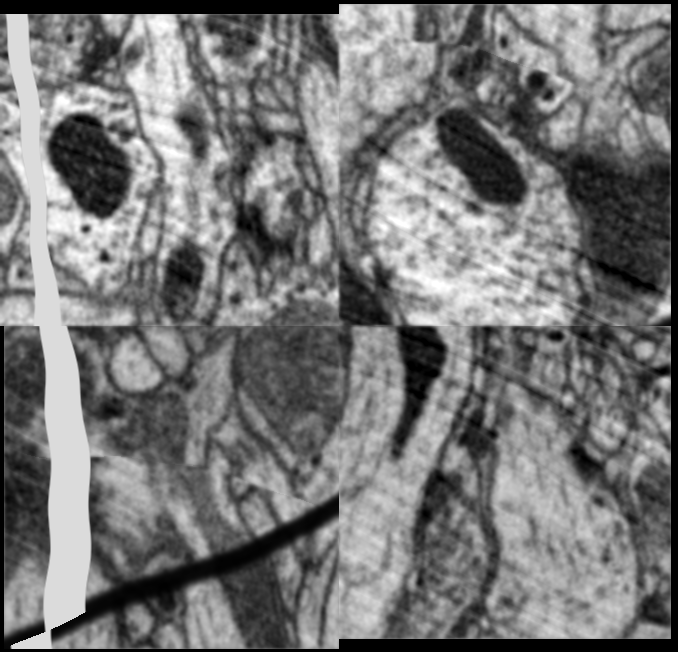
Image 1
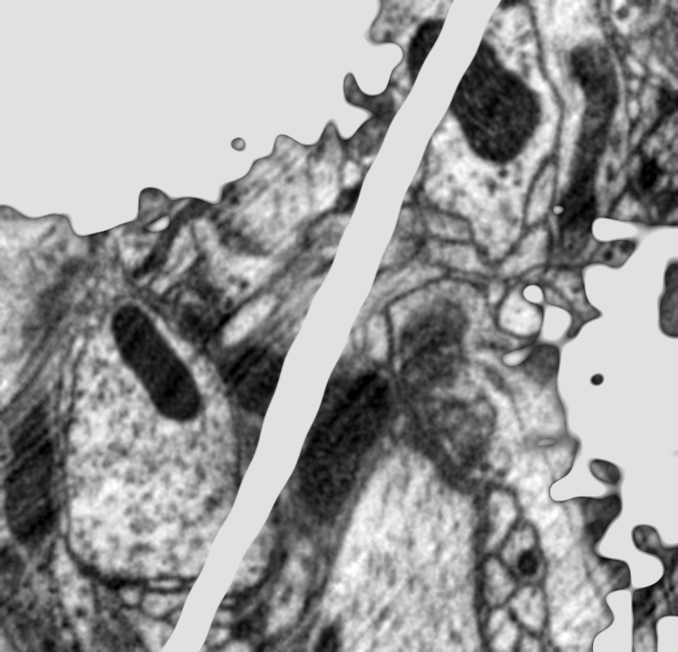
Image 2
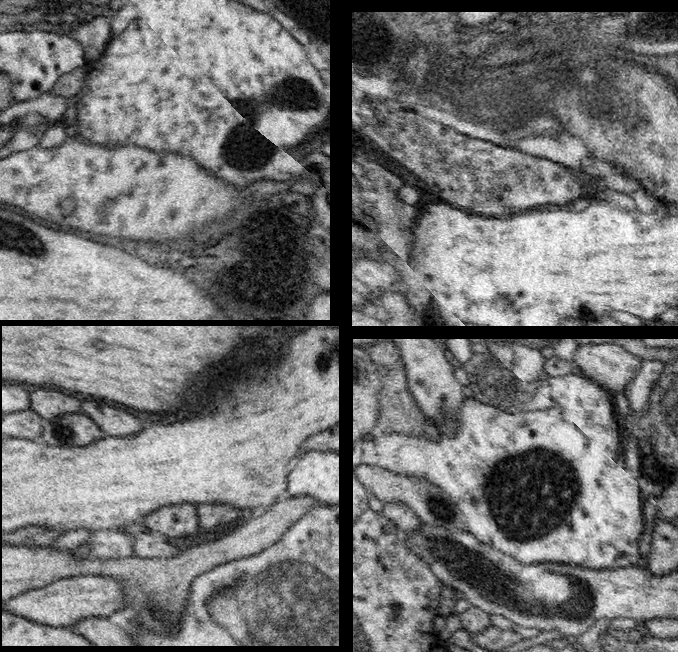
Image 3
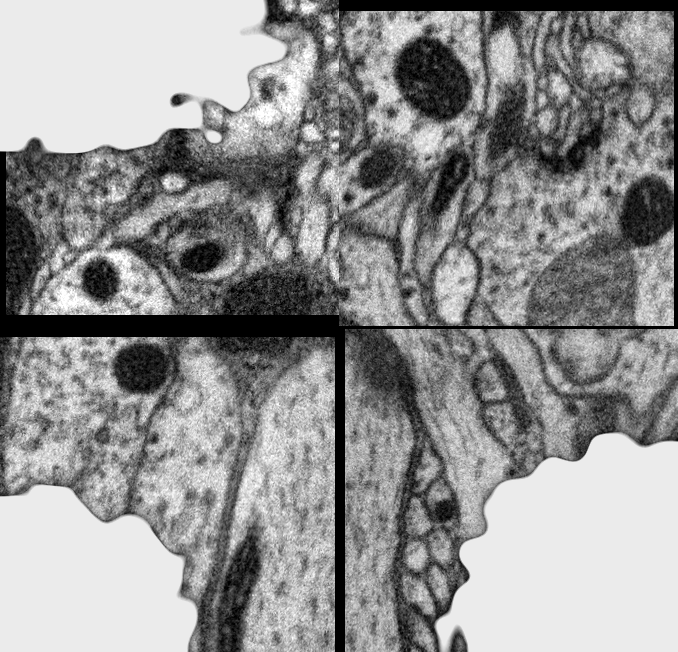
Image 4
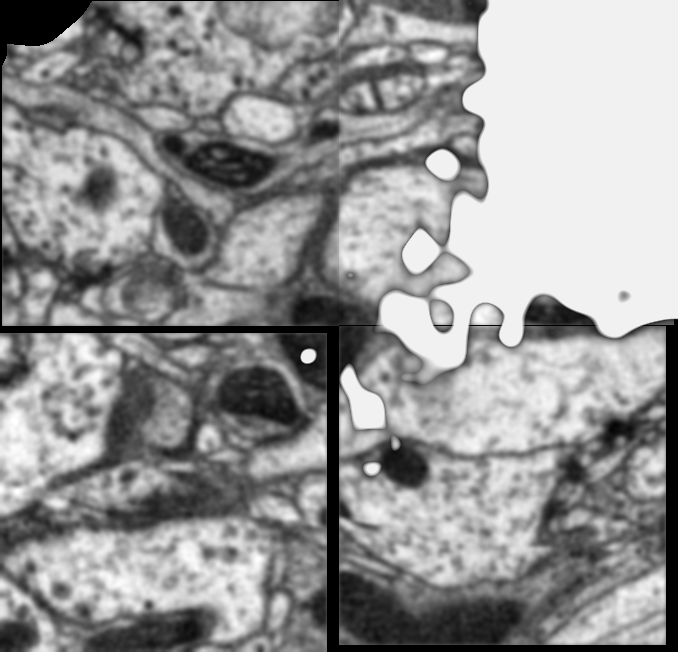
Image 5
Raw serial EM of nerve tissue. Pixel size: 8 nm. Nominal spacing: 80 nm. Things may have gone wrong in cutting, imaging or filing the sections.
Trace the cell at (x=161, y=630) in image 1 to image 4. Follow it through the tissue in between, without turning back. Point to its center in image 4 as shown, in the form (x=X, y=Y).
(x=440, y=542)

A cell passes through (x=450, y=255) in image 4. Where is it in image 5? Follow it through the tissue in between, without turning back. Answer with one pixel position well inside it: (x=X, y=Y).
(x=256, y=115)

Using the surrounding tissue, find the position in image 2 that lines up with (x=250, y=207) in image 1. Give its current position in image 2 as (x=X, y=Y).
(x=643, y=164)

